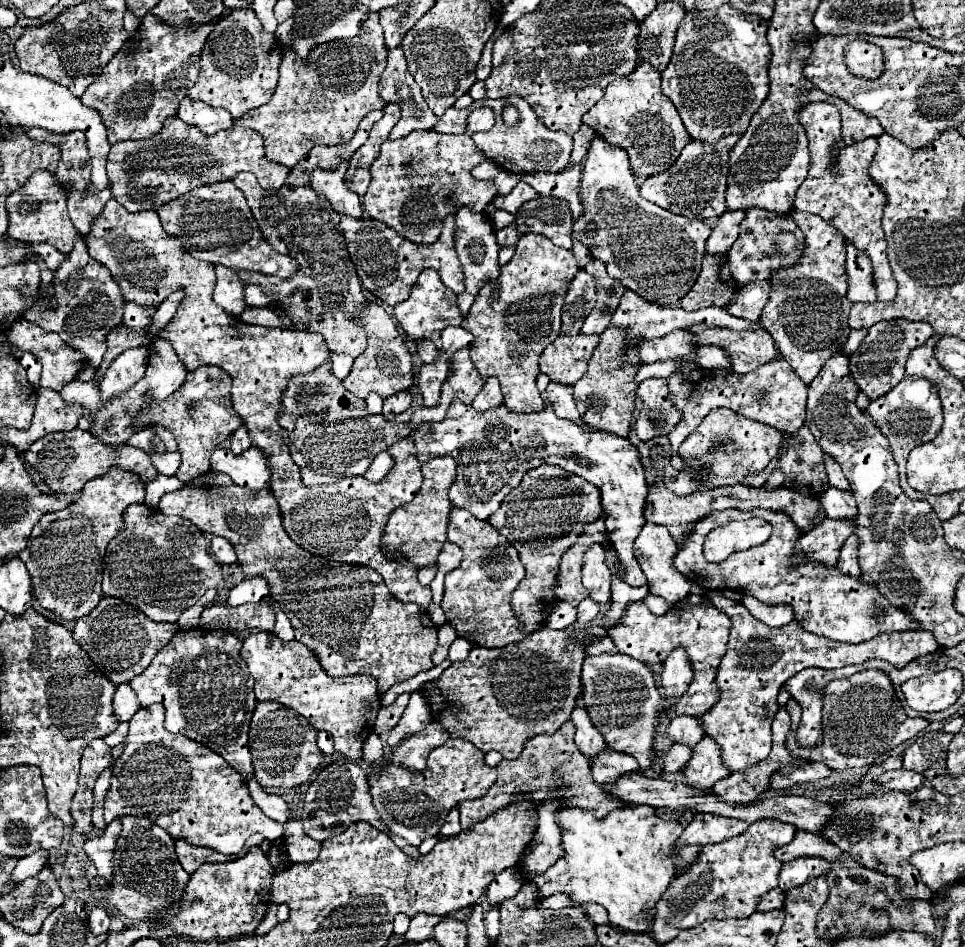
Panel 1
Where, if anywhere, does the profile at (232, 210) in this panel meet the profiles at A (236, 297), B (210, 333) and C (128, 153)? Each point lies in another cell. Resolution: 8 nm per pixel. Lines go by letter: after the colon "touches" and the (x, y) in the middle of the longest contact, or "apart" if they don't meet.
A: touches (226, 266)
B: touches (180, 241)
C: touches (190, 190)

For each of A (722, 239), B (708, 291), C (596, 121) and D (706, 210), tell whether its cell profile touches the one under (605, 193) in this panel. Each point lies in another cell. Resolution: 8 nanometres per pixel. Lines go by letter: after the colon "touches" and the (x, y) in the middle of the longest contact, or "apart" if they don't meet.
A: touches (706, 240)
B: touches (695, 281)
C: touches (622, 149)
D: touches (667, 209)

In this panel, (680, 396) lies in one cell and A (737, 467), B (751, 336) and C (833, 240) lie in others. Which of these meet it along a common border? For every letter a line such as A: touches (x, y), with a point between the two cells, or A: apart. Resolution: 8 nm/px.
A: touches (738, 413)
B: touches (754, 369)
C: touches (793, 371)

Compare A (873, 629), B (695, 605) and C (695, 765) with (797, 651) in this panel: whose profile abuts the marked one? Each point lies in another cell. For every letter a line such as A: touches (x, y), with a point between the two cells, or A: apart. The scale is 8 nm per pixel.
A: touches (847, 641)
B: touches (724, 654)
C: touches (720, 752)

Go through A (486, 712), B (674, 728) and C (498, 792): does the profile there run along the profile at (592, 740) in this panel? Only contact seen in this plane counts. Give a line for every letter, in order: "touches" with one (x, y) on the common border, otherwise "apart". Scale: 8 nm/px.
A: touches (575, 705)
B: apart
C: touches (575, 742)

